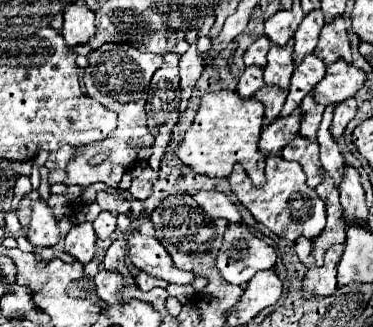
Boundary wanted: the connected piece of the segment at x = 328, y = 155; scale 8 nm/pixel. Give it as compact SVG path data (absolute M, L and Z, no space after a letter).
M335 105L325 107L323 121L321 121L321 127L319 127L319 133L317 133L317 143L321 147L321 163L323 163L323 169L333 177L335 185L339 185L339 179L343 175L345 161L343 161L343 155L339 151L337 141L333 139L331 131L329 131L331 117L333 117L333 109L335 109Z

